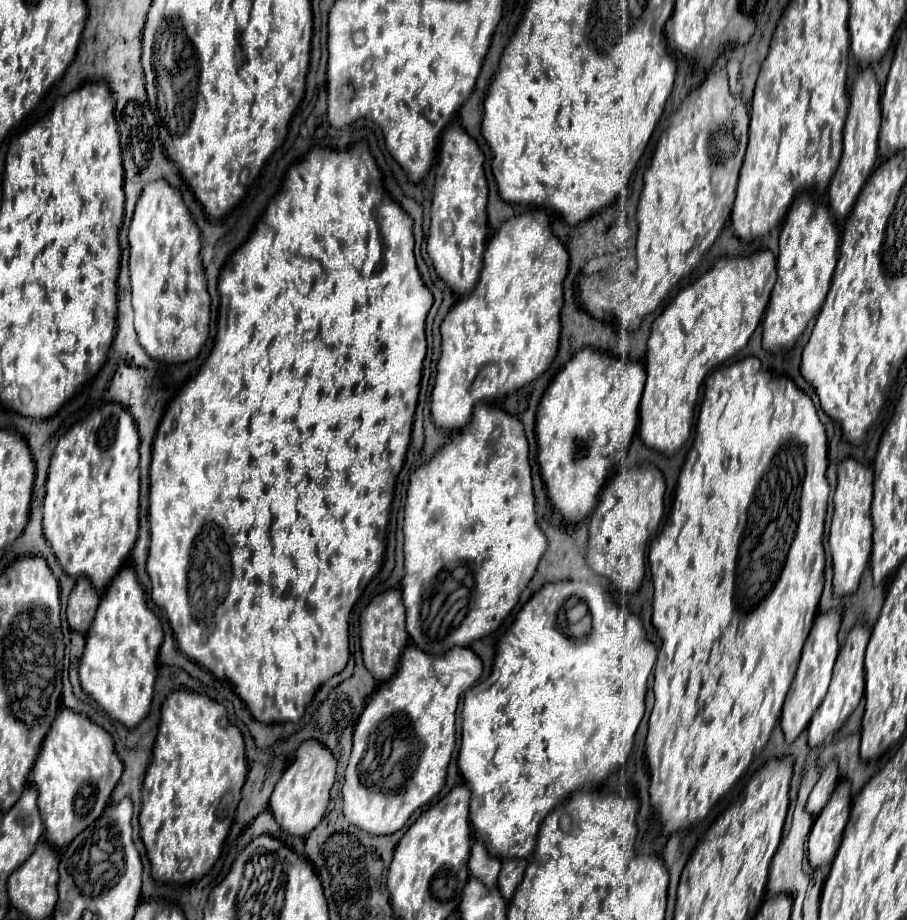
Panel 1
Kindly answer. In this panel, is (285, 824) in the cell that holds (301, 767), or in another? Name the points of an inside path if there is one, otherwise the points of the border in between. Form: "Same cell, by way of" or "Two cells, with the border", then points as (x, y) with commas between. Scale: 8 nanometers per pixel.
Same cell, by way of (293, 794)

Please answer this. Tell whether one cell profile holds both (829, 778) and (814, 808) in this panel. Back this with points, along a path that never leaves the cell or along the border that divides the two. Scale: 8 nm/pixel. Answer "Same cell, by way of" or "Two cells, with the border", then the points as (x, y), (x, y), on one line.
Same cell, by way of (823, 793)

